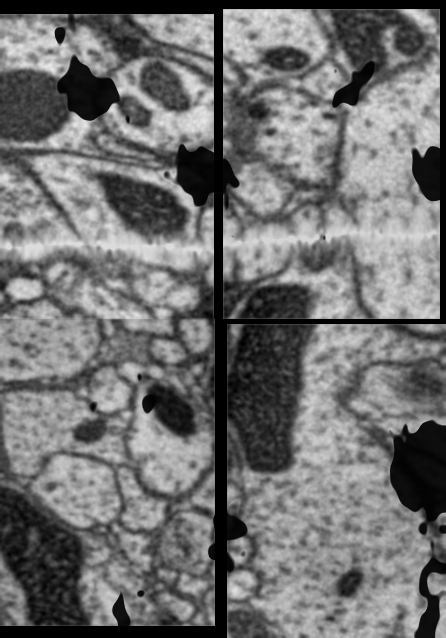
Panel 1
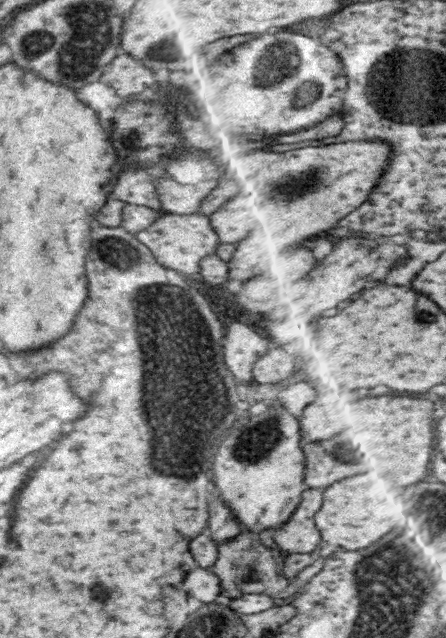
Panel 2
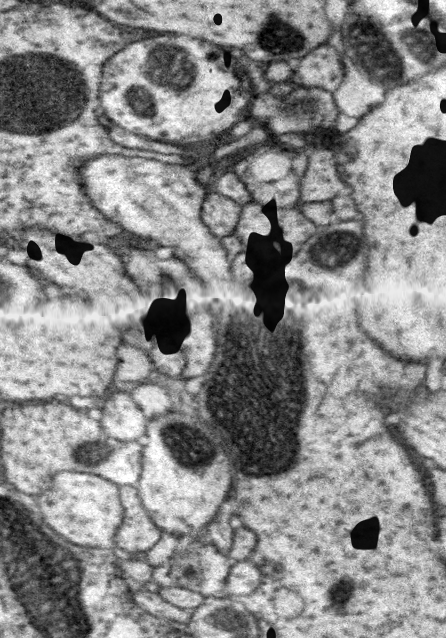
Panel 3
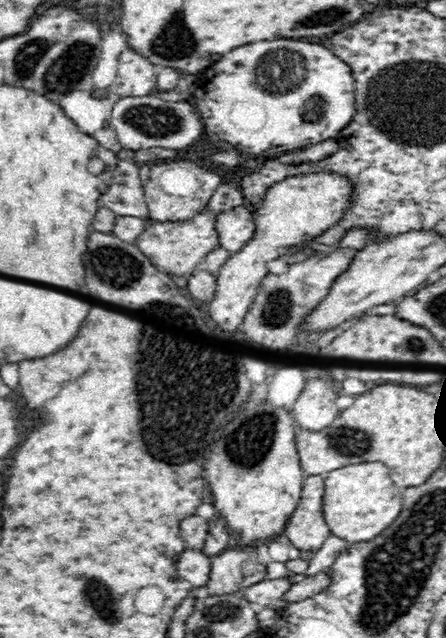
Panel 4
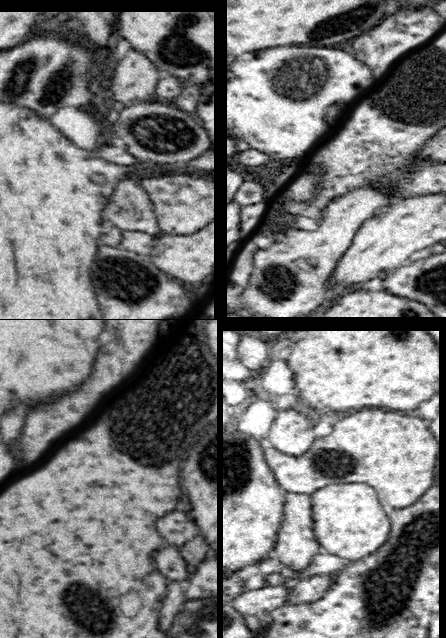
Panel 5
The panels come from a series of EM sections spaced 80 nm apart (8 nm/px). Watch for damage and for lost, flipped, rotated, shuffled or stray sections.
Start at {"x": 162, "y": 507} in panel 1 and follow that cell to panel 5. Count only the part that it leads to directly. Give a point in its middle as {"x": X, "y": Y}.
{"x": 296, "y": 545}

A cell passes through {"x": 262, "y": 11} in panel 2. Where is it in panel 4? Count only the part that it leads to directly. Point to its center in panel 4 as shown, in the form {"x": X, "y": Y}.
{"x": 167, "y": 15}

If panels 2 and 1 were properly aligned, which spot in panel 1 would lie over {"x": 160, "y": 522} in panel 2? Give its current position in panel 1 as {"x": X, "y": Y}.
{"x": 286, "y": 521}

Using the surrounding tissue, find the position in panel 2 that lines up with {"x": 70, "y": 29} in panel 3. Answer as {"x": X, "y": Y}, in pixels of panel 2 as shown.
{"x": 379, "y": 23}

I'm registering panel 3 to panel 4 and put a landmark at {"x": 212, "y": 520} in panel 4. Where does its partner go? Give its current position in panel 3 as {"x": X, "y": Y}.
{"x": 228, "y": 530}

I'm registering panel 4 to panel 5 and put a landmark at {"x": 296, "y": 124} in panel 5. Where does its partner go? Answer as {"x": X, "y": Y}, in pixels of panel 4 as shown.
{"x": 277, "y": 118}

